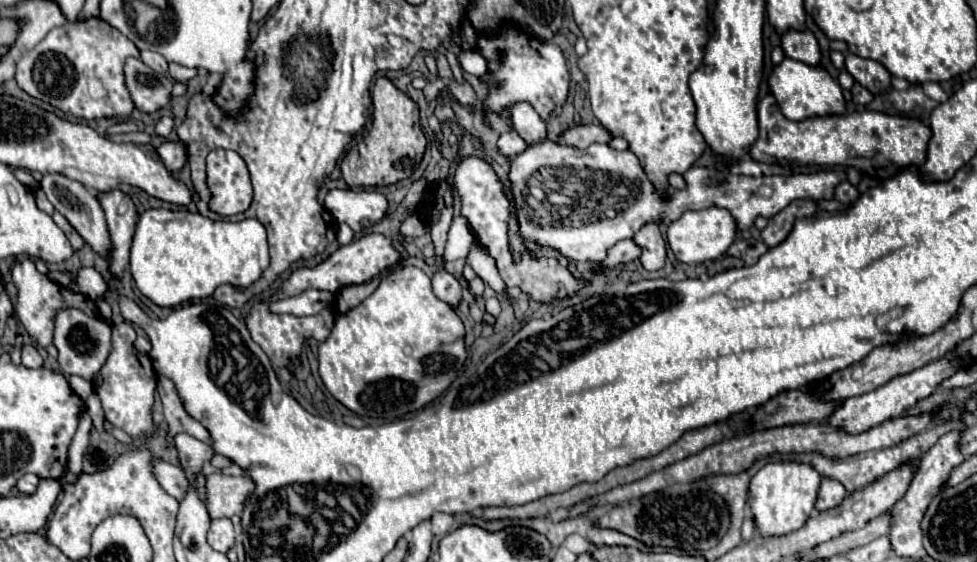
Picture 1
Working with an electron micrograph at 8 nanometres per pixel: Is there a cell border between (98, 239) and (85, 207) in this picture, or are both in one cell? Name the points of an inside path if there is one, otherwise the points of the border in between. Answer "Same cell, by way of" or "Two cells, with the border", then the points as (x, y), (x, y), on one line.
Same cell, by way of (89, 235)

